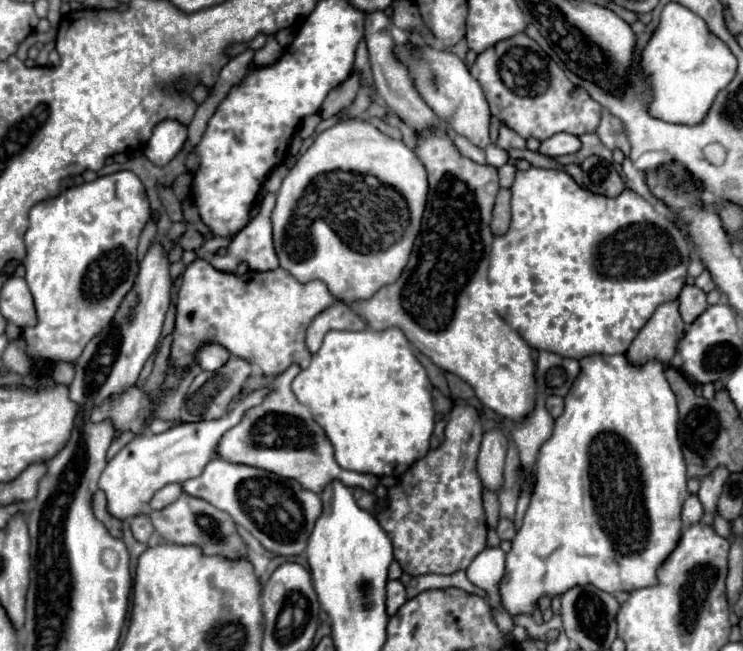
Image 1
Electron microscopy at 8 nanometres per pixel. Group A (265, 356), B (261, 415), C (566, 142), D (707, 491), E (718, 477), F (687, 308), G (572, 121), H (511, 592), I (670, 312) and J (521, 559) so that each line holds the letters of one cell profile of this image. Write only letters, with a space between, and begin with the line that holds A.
A
B
C
D E
F
G
H J
I

